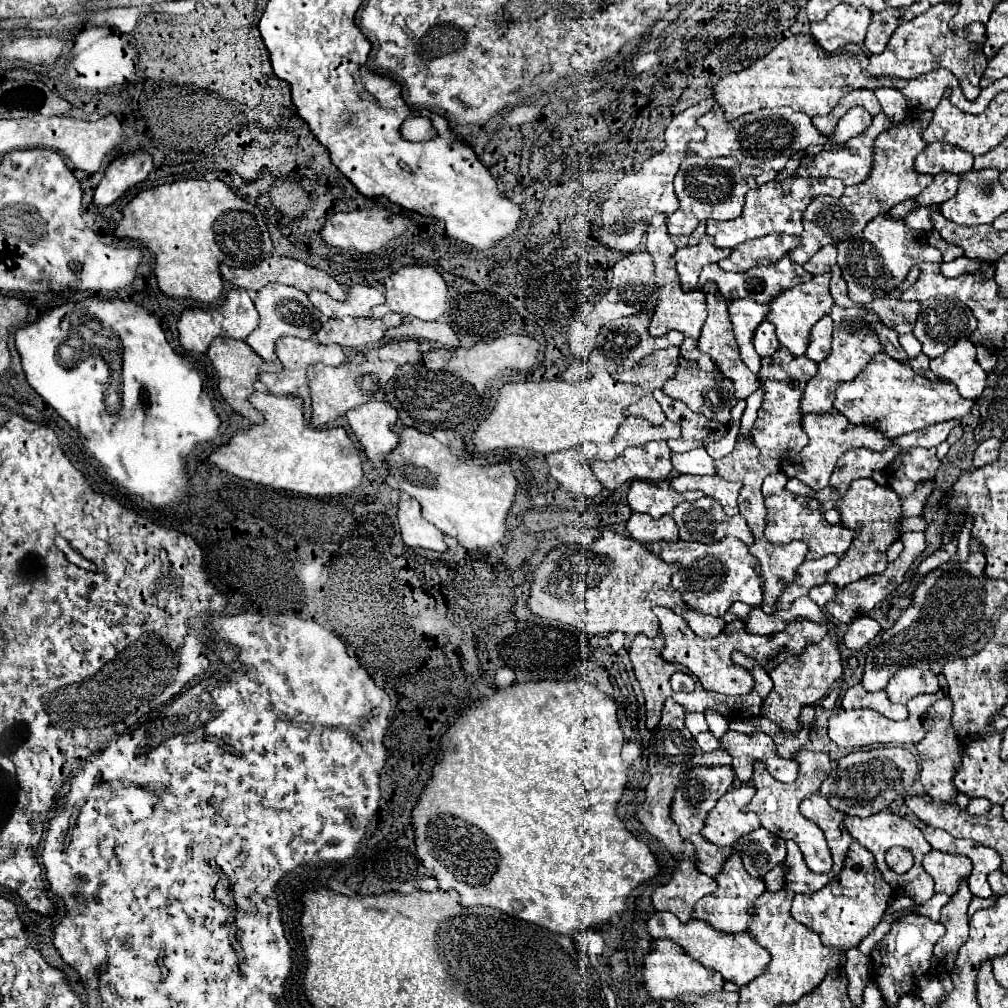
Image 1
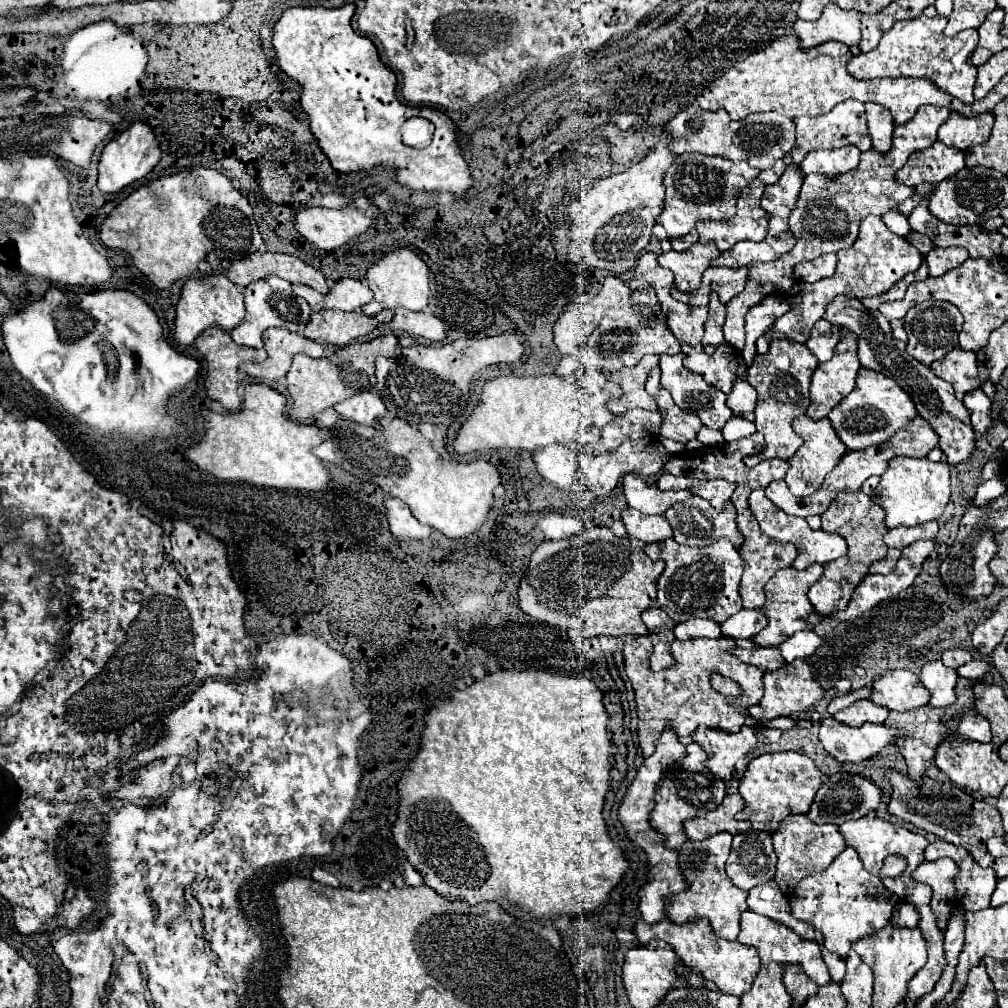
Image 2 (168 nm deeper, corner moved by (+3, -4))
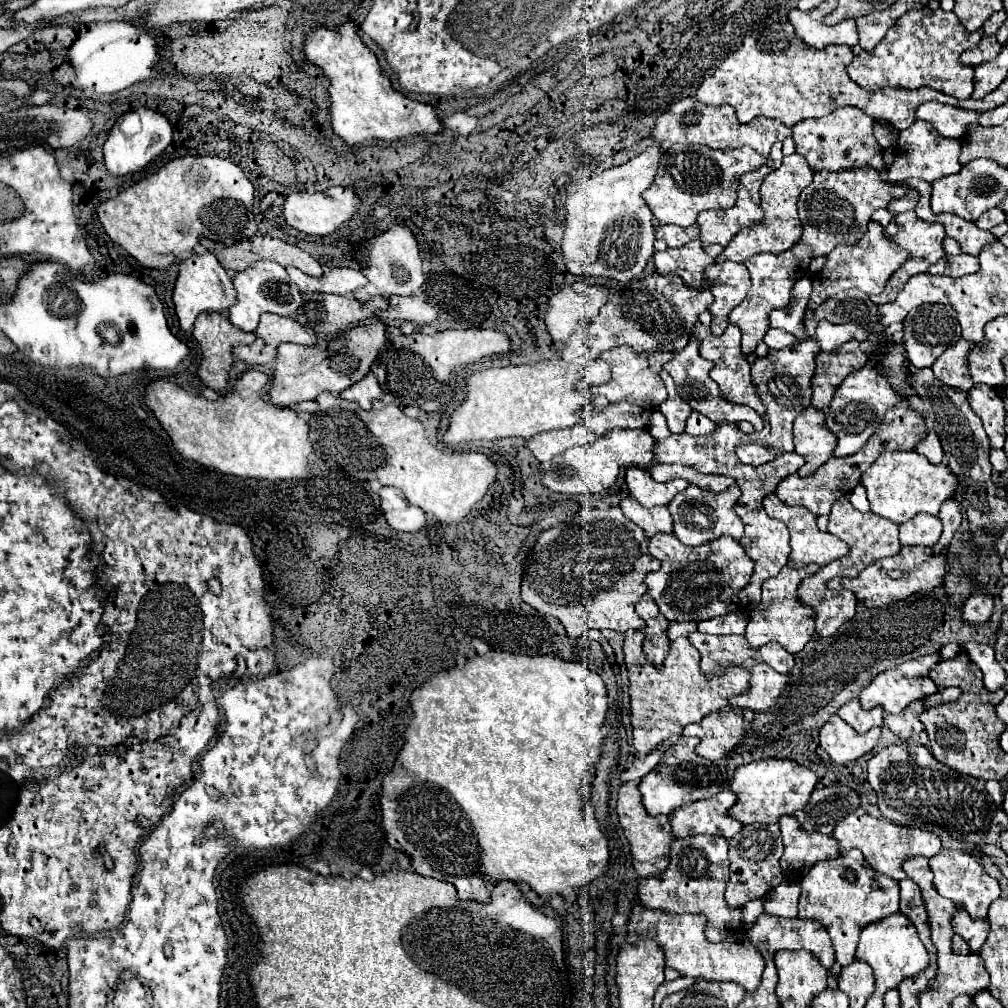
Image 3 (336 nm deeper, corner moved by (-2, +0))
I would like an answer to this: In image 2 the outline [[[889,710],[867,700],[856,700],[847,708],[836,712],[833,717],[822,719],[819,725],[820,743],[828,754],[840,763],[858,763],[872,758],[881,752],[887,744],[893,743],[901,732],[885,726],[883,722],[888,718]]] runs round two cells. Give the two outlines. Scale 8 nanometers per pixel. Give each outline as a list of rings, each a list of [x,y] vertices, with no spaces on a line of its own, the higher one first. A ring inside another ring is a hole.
[[[856,700],[847,708],[836,712],[833,720],[853,728],[859,728],[867,723],[883,724],[888,718],[889,710],[883,706],[878,706],[874,702],[867,700]]]
[[[830,716],[818,725],[818,739],[824,750],[840,763],[858,763],[872,758],[901,734],[899,730],[876,723],[853,728]]]

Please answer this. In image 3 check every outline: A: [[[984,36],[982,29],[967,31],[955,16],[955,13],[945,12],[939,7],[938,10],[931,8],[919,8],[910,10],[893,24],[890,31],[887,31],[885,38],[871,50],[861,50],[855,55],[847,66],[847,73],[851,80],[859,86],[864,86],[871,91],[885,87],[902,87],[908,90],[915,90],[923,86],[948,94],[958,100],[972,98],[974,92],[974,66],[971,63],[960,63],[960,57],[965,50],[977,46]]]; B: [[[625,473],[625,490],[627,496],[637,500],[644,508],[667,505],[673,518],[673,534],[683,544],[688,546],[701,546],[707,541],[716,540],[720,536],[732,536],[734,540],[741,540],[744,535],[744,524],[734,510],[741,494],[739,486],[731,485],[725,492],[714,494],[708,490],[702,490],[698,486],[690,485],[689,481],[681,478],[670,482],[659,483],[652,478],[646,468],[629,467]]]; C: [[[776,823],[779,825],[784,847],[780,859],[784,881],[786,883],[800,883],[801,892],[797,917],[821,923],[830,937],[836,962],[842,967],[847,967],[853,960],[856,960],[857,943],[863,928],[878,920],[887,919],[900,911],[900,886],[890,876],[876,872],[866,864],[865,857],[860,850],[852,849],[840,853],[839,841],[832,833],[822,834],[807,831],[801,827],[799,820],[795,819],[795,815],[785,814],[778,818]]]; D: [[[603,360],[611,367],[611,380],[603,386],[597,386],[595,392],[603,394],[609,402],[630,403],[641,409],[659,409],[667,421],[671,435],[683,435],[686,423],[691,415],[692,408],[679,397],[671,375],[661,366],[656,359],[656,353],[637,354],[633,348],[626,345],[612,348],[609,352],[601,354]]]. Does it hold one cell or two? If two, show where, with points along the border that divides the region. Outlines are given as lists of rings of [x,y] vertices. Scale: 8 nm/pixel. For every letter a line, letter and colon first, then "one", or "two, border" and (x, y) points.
A: one
B: two, border (690, 485), (678, 494), (667, 505)
C: two, border (840, 853), (838, 856), (819, 860), (801, 877), (800, 883)
D: two, border (649, 358), (649, 365), (658, 374), (667, 392), (666, 398), (658, 408)

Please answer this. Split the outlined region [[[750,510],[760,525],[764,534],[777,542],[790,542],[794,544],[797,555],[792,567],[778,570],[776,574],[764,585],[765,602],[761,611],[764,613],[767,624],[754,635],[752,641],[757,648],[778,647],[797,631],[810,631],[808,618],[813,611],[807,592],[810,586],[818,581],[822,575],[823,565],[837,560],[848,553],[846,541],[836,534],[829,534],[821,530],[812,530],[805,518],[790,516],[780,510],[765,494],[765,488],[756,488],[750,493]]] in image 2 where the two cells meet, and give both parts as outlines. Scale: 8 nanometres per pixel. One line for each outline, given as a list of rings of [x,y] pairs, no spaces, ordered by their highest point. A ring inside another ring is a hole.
[[[756,488],[750,493],[749,497],[750,510],[760,525],[764,534],[770,536],[777,542],[790,542],[794,544],[797,555],[792,562],[792,567],[796,570],[805,570],[812,564],[826,565],[837,560],[848,553],[846,541],[836,534],[829,534],[821,530],[812,530],[805,518],[790,516],[780,510],[765,494],[765,488]]]
[[[812,564],[805,570],[796,570],[793,567],[778,570],[776,574],[764,585],[765,602],[761,611],[764,613],[767,624],[754,635],[752,641],[757,648],[778,647],[785,640],[793,636],[797,631],[810,631],[813,627],[809,625],[808,618],[813,611],[807,592],[810,586],[818,581],[822,575],[823,565]]]

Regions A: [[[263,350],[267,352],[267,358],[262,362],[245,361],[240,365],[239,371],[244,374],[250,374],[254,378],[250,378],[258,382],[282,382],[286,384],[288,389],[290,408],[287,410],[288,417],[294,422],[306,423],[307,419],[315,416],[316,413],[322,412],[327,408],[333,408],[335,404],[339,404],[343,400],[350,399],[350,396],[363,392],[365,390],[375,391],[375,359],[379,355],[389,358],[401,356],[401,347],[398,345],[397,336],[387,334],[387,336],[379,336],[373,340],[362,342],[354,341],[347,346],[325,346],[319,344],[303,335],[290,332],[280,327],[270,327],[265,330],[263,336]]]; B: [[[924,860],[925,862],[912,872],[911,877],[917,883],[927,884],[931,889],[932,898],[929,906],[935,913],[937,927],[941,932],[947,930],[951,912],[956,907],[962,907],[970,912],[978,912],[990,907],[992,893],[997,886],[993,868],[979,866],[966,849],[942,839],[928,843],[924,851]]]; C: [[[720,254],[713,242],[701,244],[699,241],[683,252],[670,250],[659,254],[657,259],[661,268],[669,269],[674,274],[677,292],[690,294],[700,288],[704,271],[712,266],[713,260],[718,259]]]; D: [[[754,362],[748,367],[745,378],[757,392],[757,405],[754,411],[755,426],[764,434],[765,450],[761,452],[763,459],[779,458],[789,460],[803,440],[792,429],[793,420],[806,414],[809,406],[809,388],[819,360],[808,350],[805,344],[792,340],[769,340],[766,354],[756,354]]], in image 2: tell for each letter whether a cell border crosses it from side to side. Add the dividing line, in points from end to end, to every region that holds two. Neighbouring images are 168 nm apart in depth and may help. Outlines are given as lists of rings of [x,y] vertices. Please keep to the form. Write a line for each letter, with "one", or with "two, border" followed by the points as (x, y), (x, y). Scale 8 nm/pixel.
A: two, border (326, 346), (321, 357), (297, 353), (292, 358), (283, 380)
B: two, border (925, 861), (944, 856), (955, 861), (957, 872), (953, 883), (955, 902), (958, 905)
C: one
D: one

